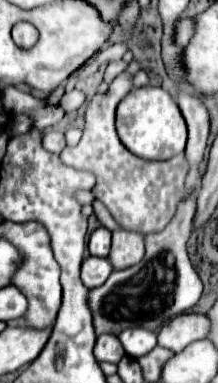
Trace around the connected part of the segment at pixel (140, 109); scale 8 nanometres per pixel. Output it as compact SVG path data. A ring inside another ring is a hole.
M146 85L128 93L128 97L124 97L124 101L120 101L118 105L116 129L124 147L142 159L172 159L174 155L180 155L186 147L186 121L176 101L158 87Z

